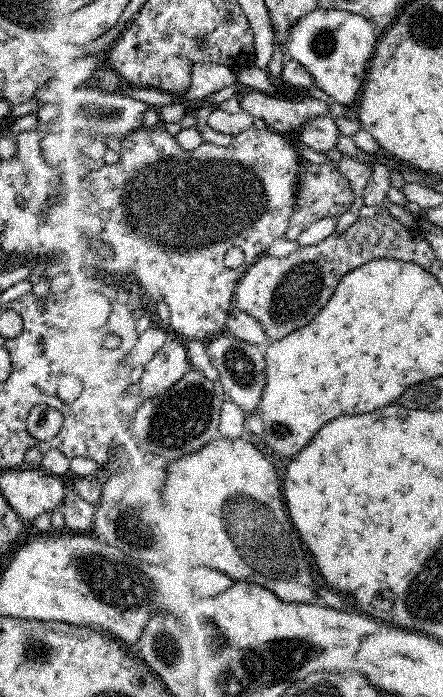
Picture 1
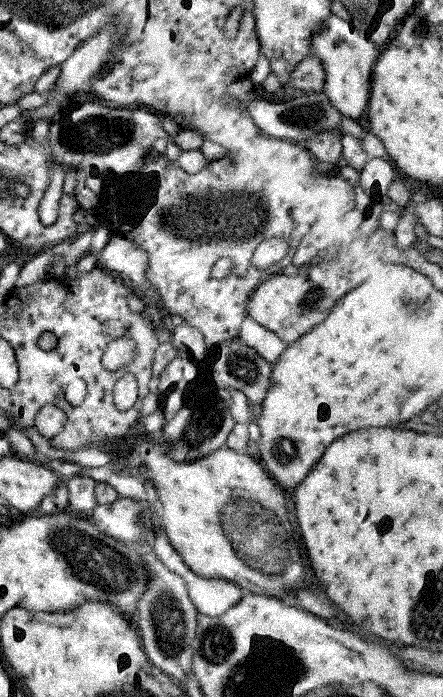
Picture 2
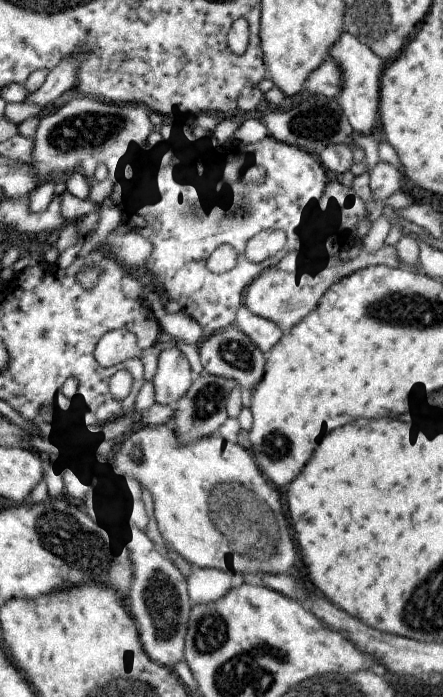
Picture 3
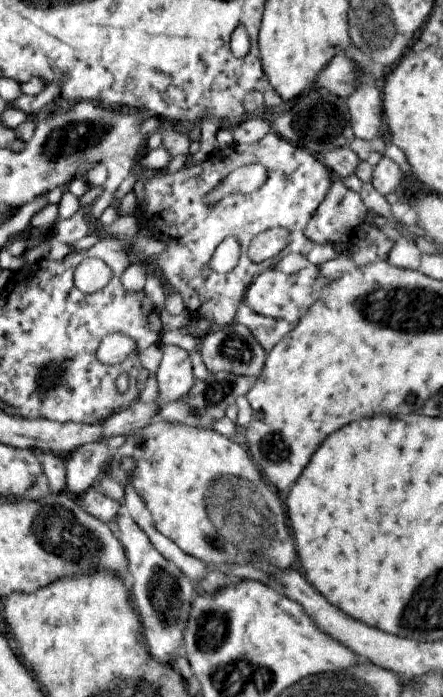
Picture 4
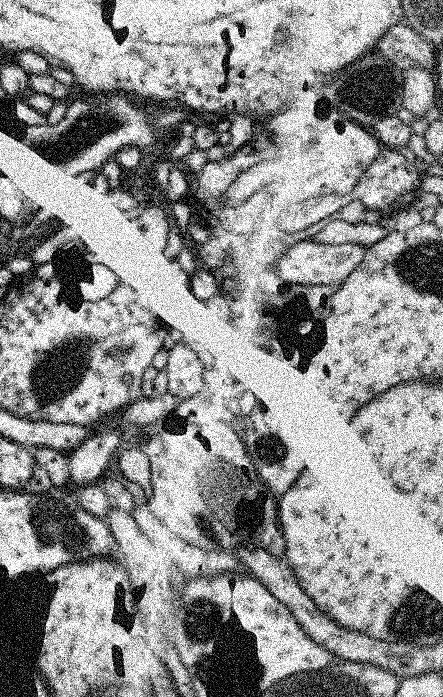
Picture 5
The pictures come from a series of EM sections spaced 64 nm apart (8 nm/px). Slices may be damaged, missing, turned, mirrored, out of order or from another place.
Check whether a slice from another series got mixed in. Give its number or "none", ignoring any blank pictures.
none

